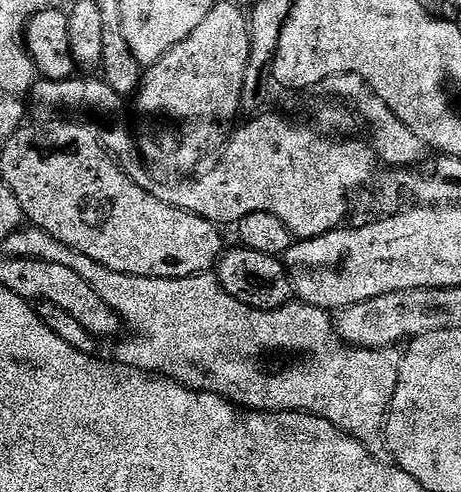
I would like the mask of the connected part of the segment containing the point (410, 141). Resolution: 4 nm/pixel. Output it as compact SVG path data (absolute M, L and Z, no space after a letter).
M340 73L336 77L325 79L320 85L321 91L326 98L323 100L337 101L341 106L349 107L364 127L370 130L369 138L372 140L374 154L383 164L387 163L390 169L409 169L423 158L424 145L420 137L416 137L416 133L412 133L412 129L408 129L408 125L404 125L404 121L400 121L400 117L396 117L396 113L392 113L388 105L384 105L382 98L371 89L368 81L364 81L364 77L356 73Z

